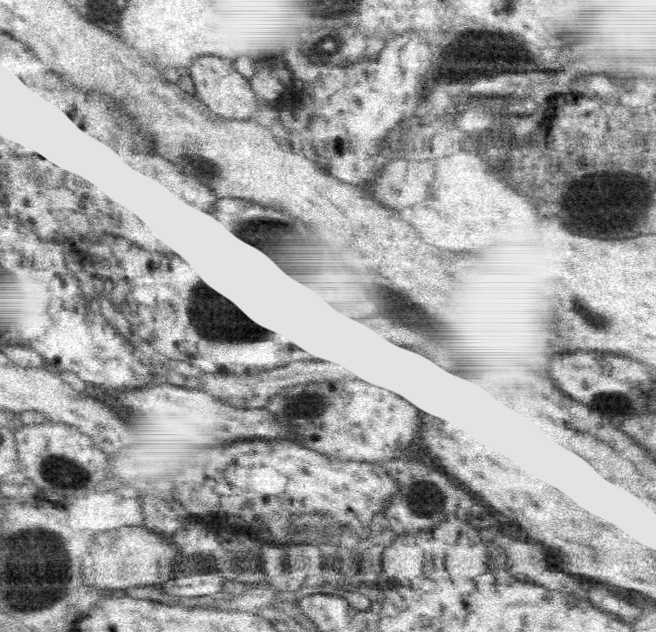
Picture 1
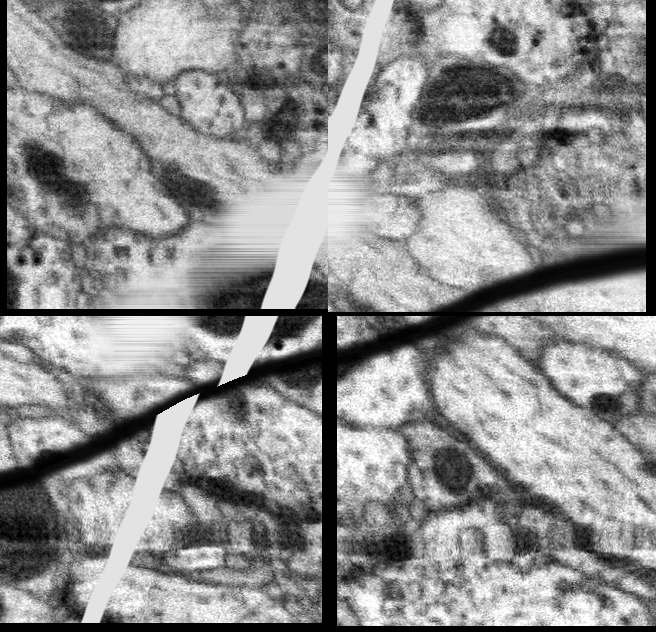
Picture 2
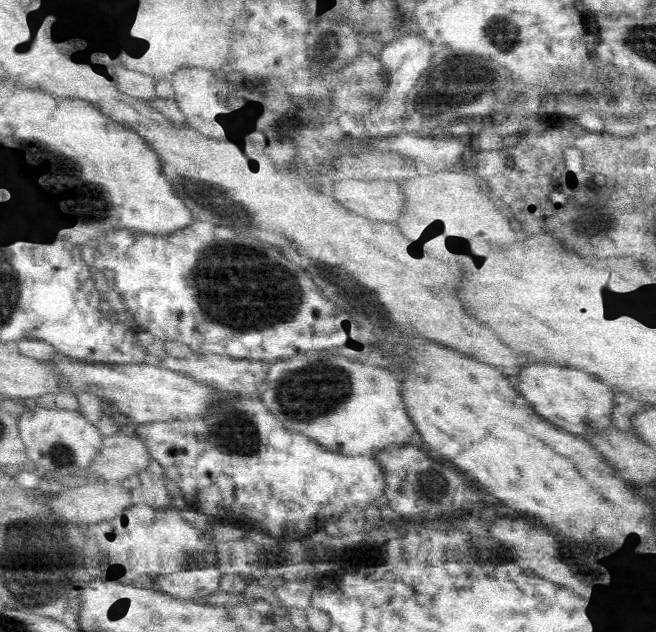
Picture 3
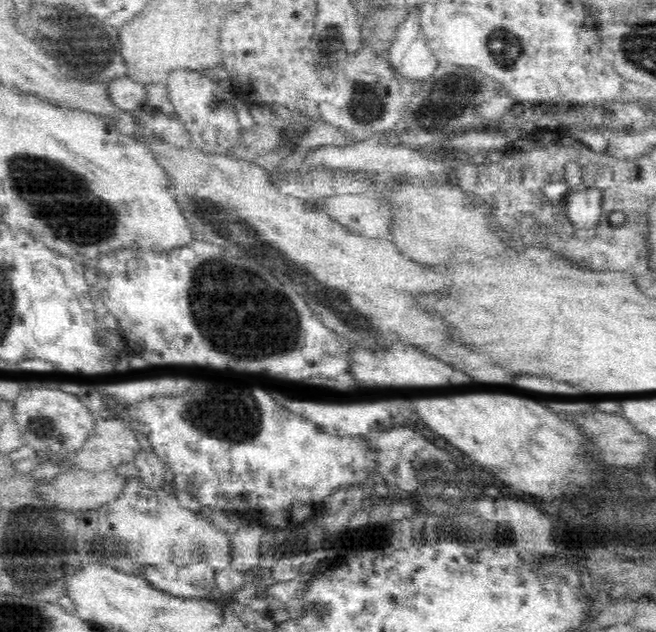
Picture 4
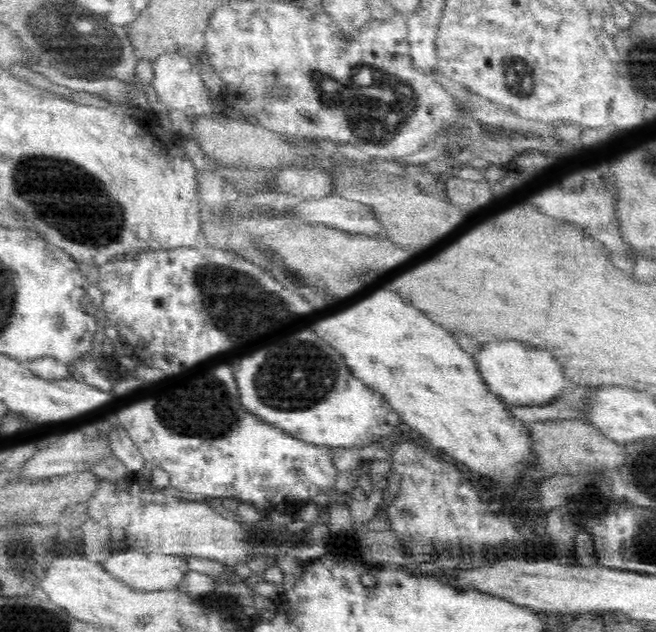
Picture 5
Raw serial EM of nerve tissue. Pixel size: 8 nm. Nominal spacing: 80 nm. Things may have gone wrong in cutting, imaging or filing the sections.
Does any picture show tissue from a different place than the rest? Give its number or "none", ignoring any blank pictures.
none

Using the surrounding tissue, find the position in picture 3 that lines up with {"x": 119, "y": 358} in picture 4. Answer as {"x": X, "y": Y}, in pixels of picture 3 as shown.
{"x": 119, "y": 337}

